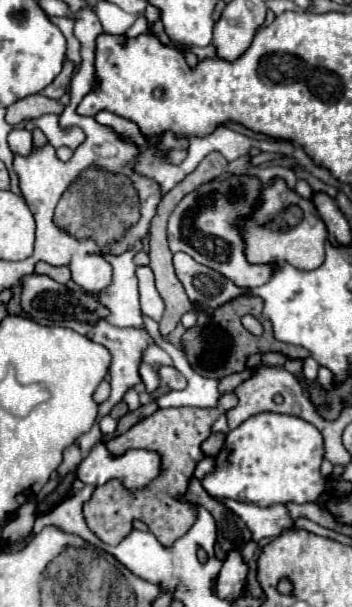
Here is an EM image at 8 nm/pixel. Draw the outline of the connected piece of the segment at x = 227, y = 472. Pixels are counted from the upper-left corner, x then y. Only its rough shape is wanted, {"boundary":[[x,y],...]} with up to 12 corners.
{"boundary":[[261,412],[201,484],[217,500],[315,502],[323,436]]}

